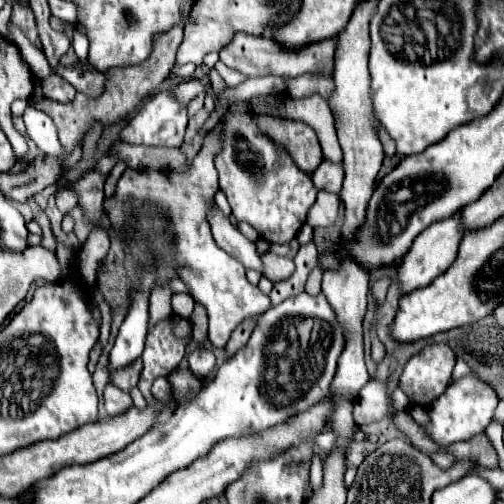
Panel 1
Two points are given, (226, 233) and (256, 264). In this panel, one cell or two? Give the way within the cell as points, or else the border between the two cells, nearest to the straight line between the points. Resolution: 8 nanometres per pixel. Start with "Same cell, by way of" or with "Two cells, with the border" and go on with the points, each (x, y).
Same cell, by way of (244, 247)

